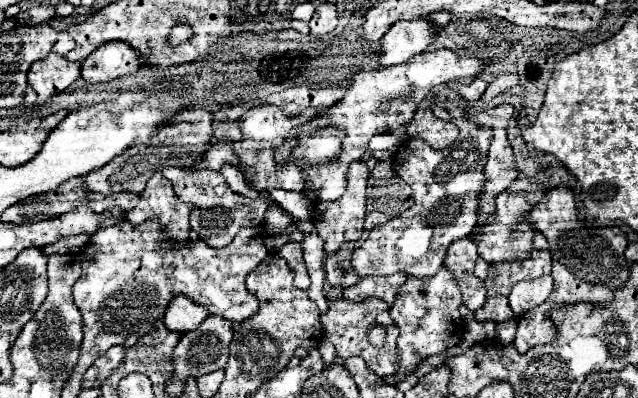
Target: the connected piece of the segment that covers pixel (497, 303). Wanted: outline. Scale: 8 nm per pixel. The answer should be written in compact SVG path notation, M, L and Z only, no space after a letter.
M508 297L506 299L486 299L486 303L474 315L476 315L476 321L494 321L494 323L510 321L514 317L508 305Z

